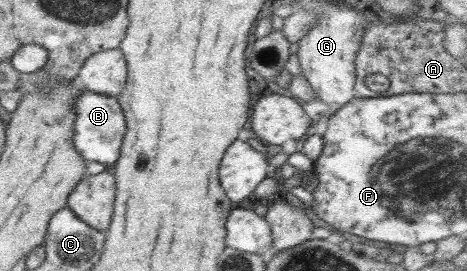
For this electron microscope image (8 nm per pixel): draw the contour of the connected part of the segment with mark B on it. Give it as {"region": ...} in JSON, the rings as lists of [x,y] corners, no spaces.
{"region":[[[80,86],[80,95],[76,97],[76,103],[74,103],[72,110],[76,112],[76,119],[74,119],[74,148],[76,148],[76,152],[86,162],[102,162],[102,164],[107,165],[111,169],[112,165],[118,160],[126,132],[126,119],[117,97],[101,95],[88,90],[84,86]]]}

